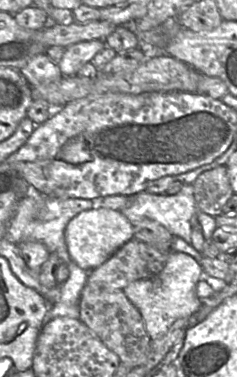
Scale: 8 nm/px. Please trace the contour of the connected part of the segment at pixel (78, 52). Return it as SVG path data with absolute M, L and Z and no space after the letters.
M103 40L83 41L65 48L61 60L57 63L63 77L74 76L95 55L106 47Z

